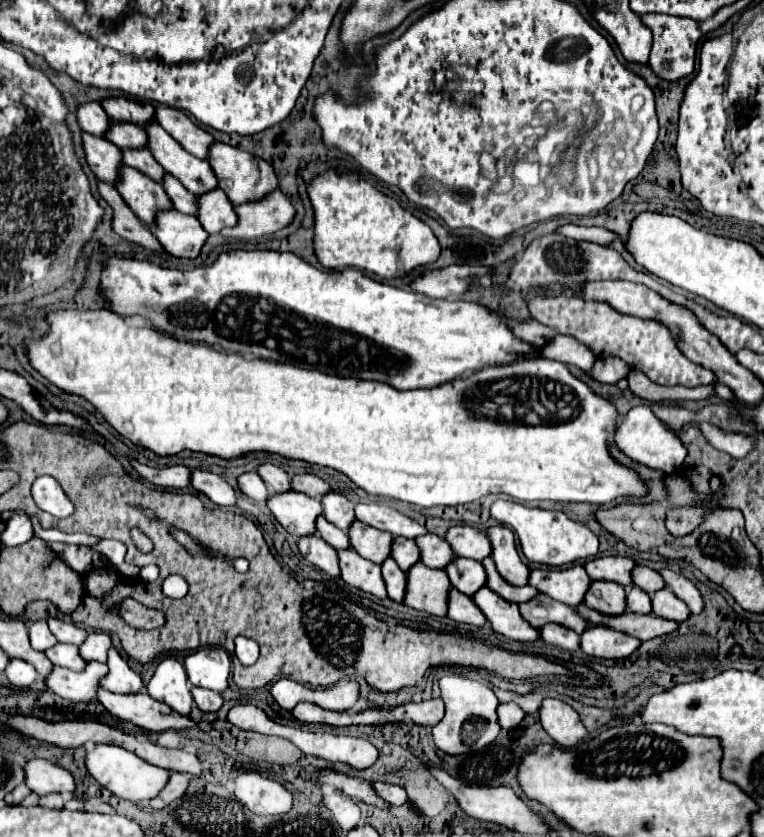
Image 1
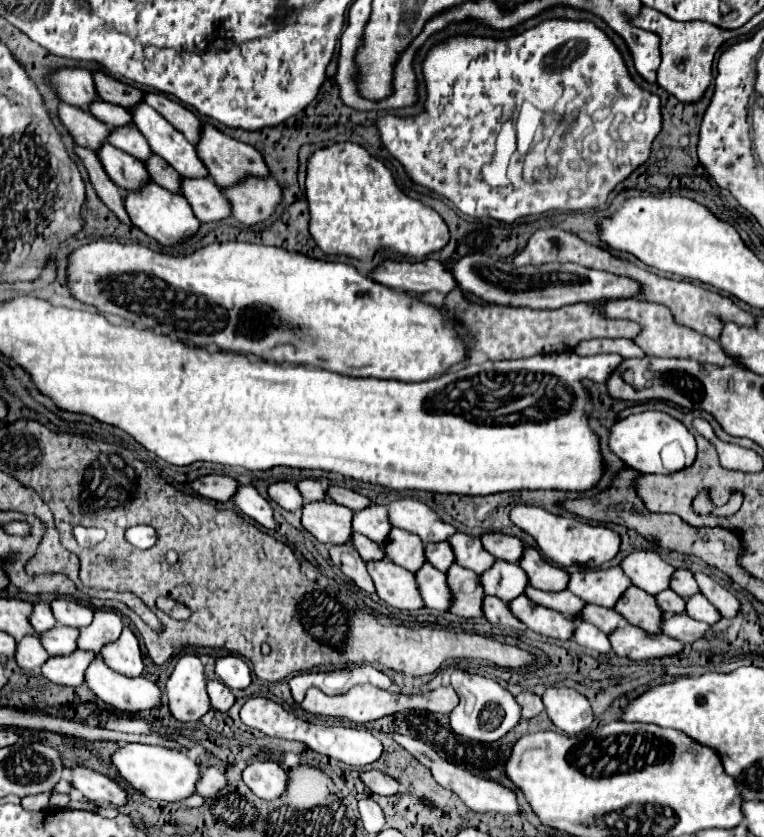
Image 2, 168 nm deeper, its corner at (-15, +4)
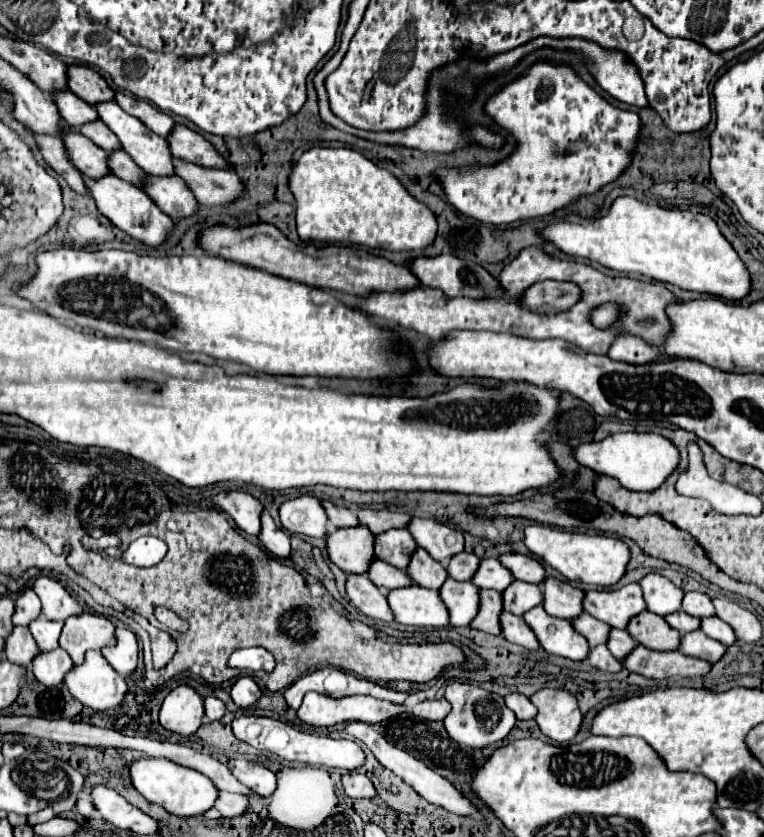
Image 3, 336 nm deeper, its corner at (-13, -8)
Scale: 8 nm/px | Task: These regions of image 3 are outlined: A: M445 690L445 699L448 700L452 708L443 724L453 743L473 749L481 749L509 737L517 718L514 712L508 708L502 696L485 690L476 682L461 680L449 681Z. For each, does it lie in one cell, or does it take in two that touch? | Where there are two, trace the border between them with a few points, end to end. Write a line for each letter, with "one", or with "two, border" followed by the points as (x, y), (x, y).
A: one

